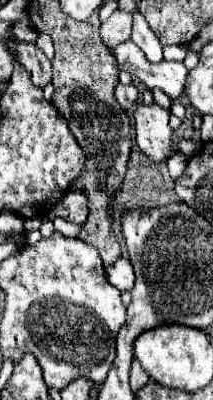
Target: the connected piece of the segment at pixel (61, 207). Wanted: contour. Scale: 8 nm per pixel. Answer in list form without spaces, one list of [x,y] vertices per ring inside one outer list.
[[[67,192],[49,212],[49,218],[65,218],[69,222],[83,225],[89,214],[88,200],[81,192]]]

